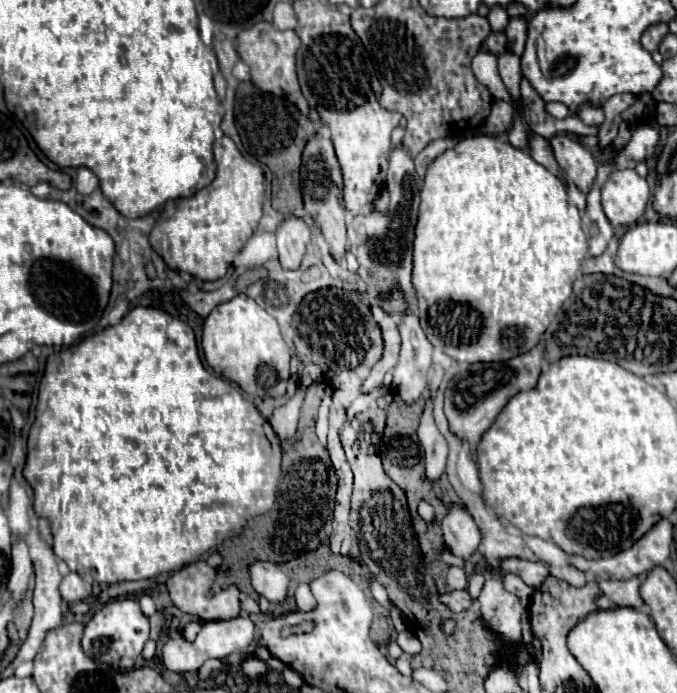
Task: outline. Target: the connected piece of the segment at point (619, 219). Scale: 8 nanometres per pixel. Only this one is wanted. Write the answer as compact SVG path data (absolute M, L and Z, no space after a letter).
M614 170L602 188L602 208L612 226L638 222L650 200L650 188L636 170Z

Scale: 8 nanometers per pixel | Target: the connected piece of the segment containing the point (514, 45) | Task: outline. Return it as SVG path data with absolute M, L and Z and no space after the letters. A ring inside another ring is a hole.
M524 16L518 18L510 18L508 26L506 26L506 36L508 36L508 48L516 54L522 56L524 52L524 44L526 44L526 30L528 30L528 22Z

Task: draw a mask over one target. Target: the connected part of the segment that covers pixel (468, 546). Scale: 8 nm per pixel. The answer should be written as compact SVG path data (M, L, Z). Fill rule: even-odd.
M450 504L448 506L448 514L442 518L442 534L444 534L444 542L446 542L446 548L454 554L454 556L460 556L460 558L468 558L480 544L480 530L474 522L474 518L470 516L470 512L460 506L460 504Z

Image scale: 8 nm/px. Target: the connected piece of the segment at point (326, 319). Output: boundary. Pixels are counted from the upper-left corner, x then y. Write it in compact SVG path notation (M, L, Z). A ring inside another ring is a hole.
M326 288L326 290L318 290L318 292L312 292L312 294L308 294L304 300L302 300L302 304L300 304L300 308L298 308L298 316L300 316L300 322L298 322L298 332L300 332L300 338L312 348L312 360L322 368L322 372L324 372L324 376L328 376L326 380L332 384L332 390L334 390L334 400L332 400L332 408L330 408L330 438L328 438L328 450L332 452L332 458L334 458L334 452L340 452L342 454L342 446L340 446L340 440L338 440L338 430L340 430L340 426L342 426L342 422L346 420L346 408L352 404L352 400L356 400L358 396L360 396L360 386L362 386L362 382L368 378L368 374L370 374L370 370L372 370L372 366L382 358L382 336L380 336L380 328L378 328L378 324L374 322L374 318L372 318L372 312L366 308L366 306L362 306L362 302L358 300L358 296L356 296L356 292L346 292L346 290L338 290L338 288Z

